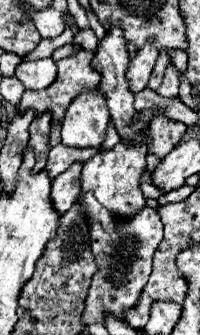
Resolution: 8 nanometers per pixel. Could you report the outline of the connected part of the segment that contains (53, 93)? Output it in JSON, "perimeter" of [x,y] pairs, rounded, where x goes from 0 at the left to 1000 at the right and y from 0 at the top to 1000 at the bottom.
{"perimeter":[[[390,149],[310,179],[280,179],[280,197],[290,197],[290,233],[270,239],[270,251],[250,251],[230,269],[200,269],[200,275],[160,275],[160,269],[130,269],[110,299],[100,299],[100,328],[140,328],[140,322],[180,322],[190,340],[210,334],[260,334],[260,364],[270,370],[300,370],[300,358],[320,352],[320,334],[340,322],[340,310],[370,299],[370,287],[390,287],[410,269],[430,263],[470,263],[480,251],[500,251],[500,215],[480,215],[460,203],[460,155],[450,149]]]}

